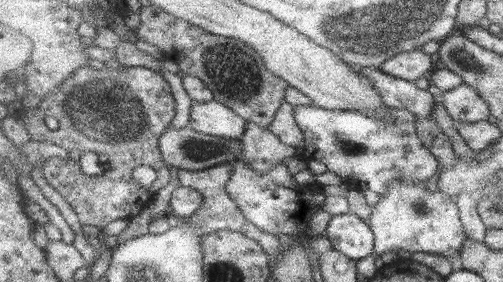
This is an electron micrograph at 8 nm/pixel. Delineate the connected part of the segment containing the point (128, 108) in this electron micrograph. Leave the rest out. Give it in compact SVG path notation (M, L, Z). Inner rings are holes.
M84 65L74 75L67 78L56 93L50 93L41 100L36 109L30 112L23 111L20 120L28 129L31 140L56 144L67 151L69 158L51 158L42 166L46 180L73 206L78 213L83 225L96 226L98 229L106 228L110 222L120 219L134 218L144 208L153 202L159 190L166 188L172 181L170 168L162 159L159 140L171 128L176 118L176 100L170 92L170 84L162 78L160 73L146 67L126 67L124 70L111 69L110 67L97 69ZM52 117L58 121L59 128L50 130L44 118ZM93 152L101 159L99 164L103 168L100 176L88 176L80 168L80 156ZM142 166L152 166L158 171L158 180L154 186L140 186L132 178L132 170Z

